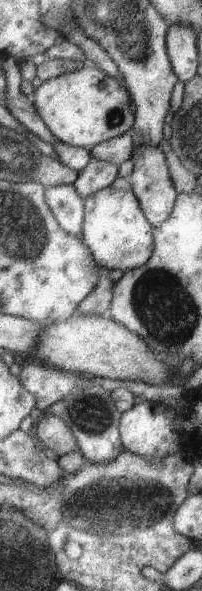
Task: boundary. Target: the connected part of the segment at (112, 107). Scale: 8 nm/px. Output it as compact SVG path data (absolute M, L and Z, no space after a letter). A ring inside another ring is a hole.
M91 64L77 72L44 81L36 90L35 106L60 142L90 150L133 131L137 120L130 90Z

